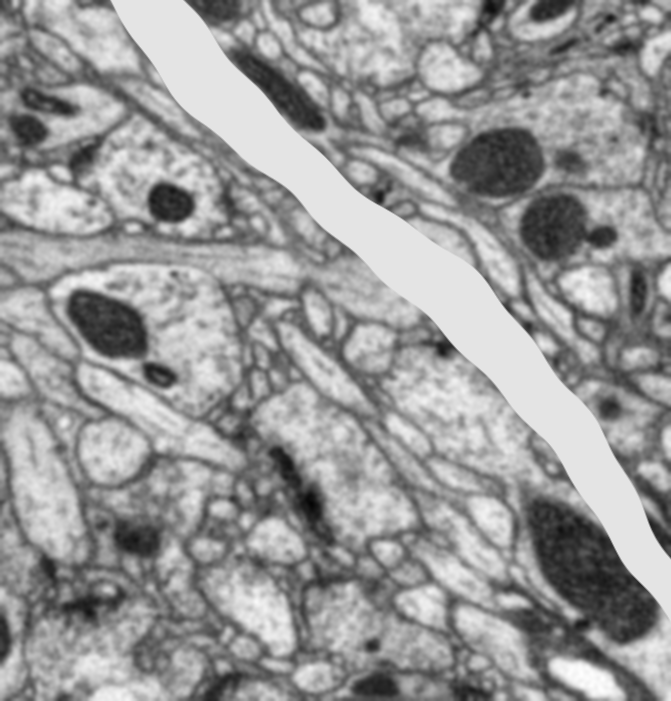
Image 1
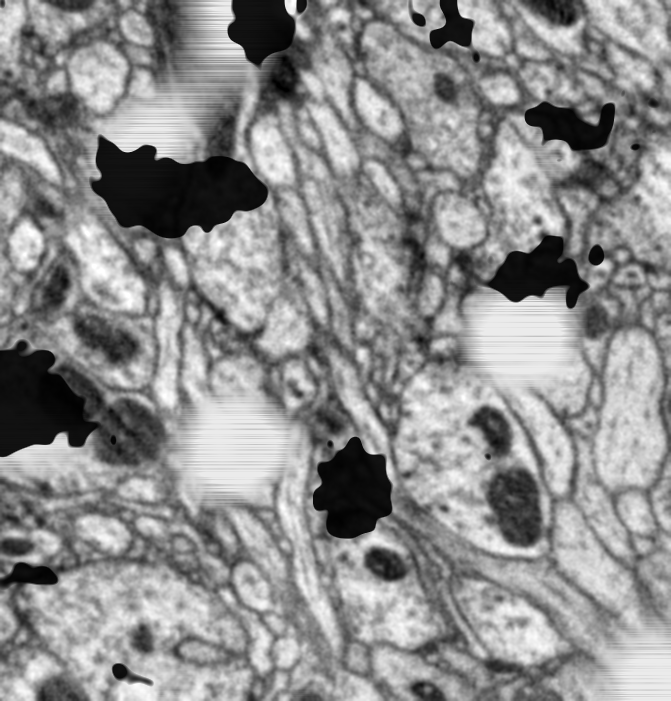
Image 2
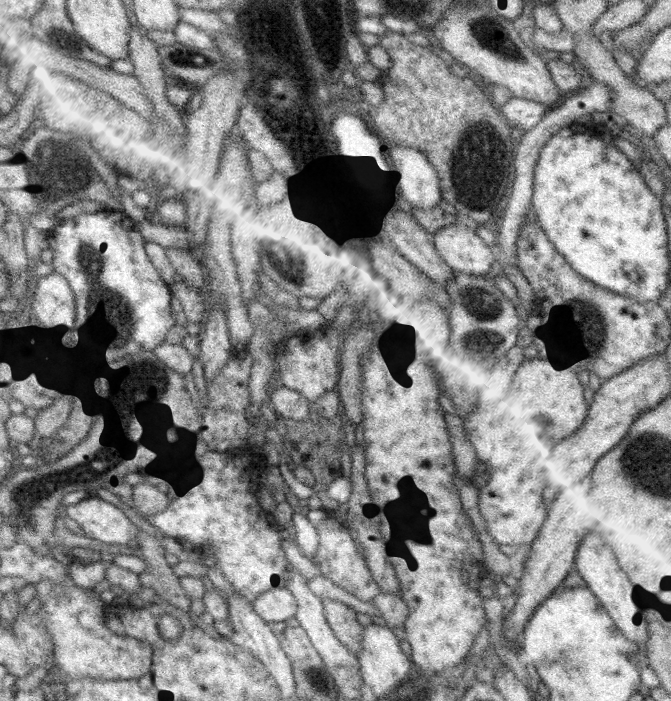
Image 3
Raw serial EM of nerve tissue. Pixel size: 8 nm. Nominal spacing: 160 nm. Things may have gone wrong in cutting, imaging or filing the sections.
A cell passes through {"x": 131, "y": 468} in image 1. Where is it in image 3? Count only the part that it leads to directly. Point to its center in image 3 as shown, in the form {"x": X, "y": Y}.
{"x": 551, "y": 393}

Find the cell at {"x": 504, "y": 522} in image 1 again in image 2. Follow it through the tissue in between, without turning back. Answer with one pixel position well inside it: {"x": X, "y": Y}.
{"x": 273, "y": 154}

